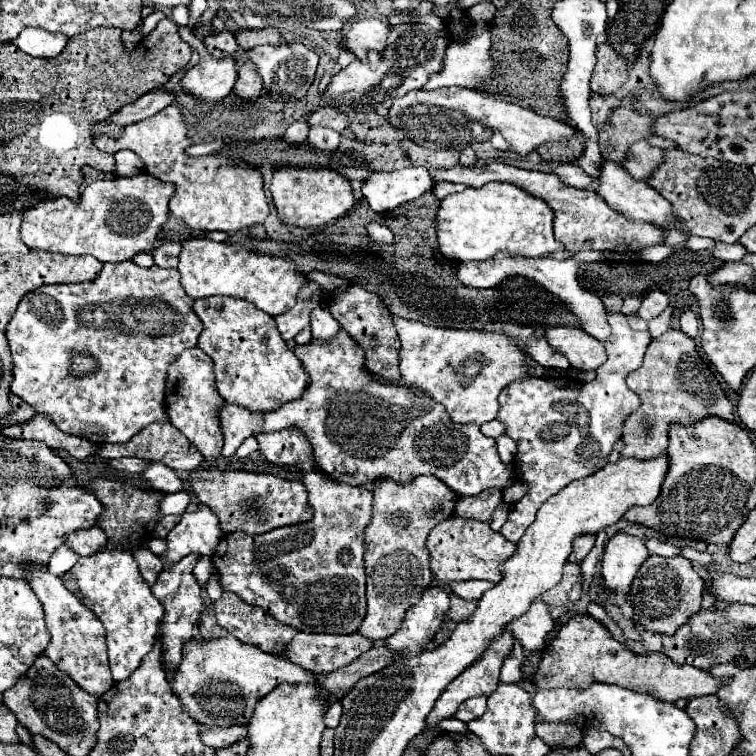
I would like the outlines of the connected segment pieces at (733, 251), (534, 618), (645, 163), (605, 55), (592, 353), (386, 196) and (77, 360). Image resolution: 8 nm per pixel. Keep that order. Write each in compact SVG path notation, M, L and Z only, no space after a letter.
M716 242L714 244L714 256L724 260L724 262L738 262L742 260L742 256L746 254L746 248L742 244L724 244L724 242Z
M534 600L532 606L528 608L526 614L522 614L520 618L516 618L510 626L506 626L512 634L512 638L516 638L520 642L520 646L524 650L542 650L544 648L544 640L546 634L554 628L554 620L550 618L548 606L542 600Z
M638 140L638 142L634 142L628 148L626 160L624 160L624 168L632 174L632 178L636 178L636 180L648 180L652 170L662 160L664 160L662 150L650 146L648 140Z
M606 42L596 46L596 66L592 72L592 90L598 94L612 94L616 92L628 78L626 74L626 60Z
M554 326L546 330L548 344L566 356L572 368L588 372L596 370L604 360L604 346L590 334L586 334L582 328L566 328L566 326Z
M410 166L396 172L374 172L362 186L362 194L370 208L378 214L398 208L414 200L434 186L430 174L422 166Z
M78 354L72 358L72 374L92 374L94 370L98 370L98 362L90 356L90 354Z

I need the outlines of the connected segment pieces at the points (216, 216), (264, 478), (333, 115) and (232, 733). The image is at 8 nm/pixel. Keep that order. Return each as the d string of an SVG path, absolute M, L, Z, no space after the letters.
M170 104L152 118L124 126L118 142L120 148L132 150L140 156L148 174L174 184L176 192L170 198L170 212L182 218L192 230L238 232L264 222L270 208L264 196L260 170L244 160L234 160L222 154L200 158L188 156L184 150L192 146L192 140L186 136L186 132L188 130L182 122L180 106Z
M218 468L194 470L188 482L198 502L206 504L218 518L222 532L242 530L246 534L264 534L274 528L308 522L314 512L308 504L308 490L300 480L284 480L272 474L220 472Z
M326 106L324 110L314 112L314 114L308 118L308 124L310 124L310 126L314 126L314 124L318 124L318 126L328 126L328 128L334 128L334 130L342 132L342 130L348 128L350 120L348 120L348 116L346 116L340 108Z
M230 726L230 728L202 728L202 742L212 748L232 746L234 742L240 742L242 738L248 738L248 726Z

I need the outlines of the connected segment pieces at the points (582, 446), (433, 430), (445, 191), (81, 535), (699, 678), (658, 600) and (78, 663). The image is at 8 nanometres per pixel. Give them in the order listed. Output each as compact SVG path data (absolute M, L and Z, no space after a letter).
M610 314L608 324L612 326L612 336L604 344L606 346L607 360L598 368L598 378L592 382L580 382L574 378L532 378L526 376L522 380L516 380L508 384L500 392L500 410L498 418L506 424L506 434L518 444L518 454L514 460L514 472L518 474L518 480L528 484L528 494L516 502L508 514L506 524L502 526L502 536L510 542L518 542L526 528L534 522L538 508L542 502L546 502L550 496L558 494L564 486L568 486L572 480L586 478L594 474L598 468L608 464L608 454L614 448L614 442L622 436L624 420L640 406L640 398L626 386L626 376L642 366L646 346L650 344L648 332L636 332L628 326L624 314Z
M340 330L332 338L332 342L310 340L306 346L296 346L294 354L300 358L302 366L310 376L302 398L296 398L294 402L286 402L278 410L270 410L270 412L250 412L236 404L224 404L218 410L220 428L224 434L222 456L226 458L234 456L236 448L248 436L256 436L260 432L274 432L274 430L292 426L304 432L306 440L312 446L312 456L314 456L316 466L332 480L336 482L344 480L344 484L350 484L350 486L372 484L378 478L390 478L398 484L406 484L422 474L432 474L440 478L460 498L466 498L466 496L476 496L488 488L504 490L514 484L516 480L514 472L512 470L508 472L508 466L502 464L496 452L494 438L484 436L476 424L452 422L444 406L434 402L428 396L416 396L418 392L406 386L400 386L400 384L388 384L388 382L380 384L380 380L376 380L366 370L362 348L346 334L346 330Z
M438 182L436 186L434 186L434 194L436 194L436 198L438 200L444 200L446 196L450 196L450 194L456 194L456 192L462 192L462 190L466 190L466 186L464 184L452 184L452 182Z
M92 526L88 530L76 530L66 536L66 544L80 556L100 552L106 546L106 542L108 542L106 532L100 526Z
M578 614L568 624L560 628L556 638L546 644L542 662L534 674L536 688L552 690L552 688L578 688L586 690L590 682L602 682L602 684L616 684L620 688L638 690L646 694L656 694L656 698L662 698L664 702L674 702L678 698L698 698L716 694L718 686L724 686L726 680L712 676L706 670L700 670L696 666L680 666L674 664L668 656L660 652L646 652L636 654L618 640L610 636L610 632L594 620L592 616Z
M648 556L630 586L630 600L634 608L632 620L638 622L648 632L670 636L690 616L700 612L702 594L704 594L704 580L692 568L690 560L686 560L684 556L670 556L670 558Z
M22 562L22 566L26 566L28 584L44 606L46 626L52 636L44 656L48 656L56 664L56 668L70 676L82 690L92 696L102 696L106 690L110 690L110 686L114 686L108 668L106 628L90 608L86 608L72 592L66 590L62 578L48 572L48 566L38 566L36 562Z

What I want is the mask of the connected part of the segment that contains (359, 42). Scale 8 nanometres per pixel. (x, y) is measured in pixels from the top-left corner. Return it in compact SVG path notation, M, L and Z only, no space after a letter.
M364 18L350 24L350 34L346 38L346 48L356 54L356 58L366 58L370 50L386 48L388 26L378 18Z

